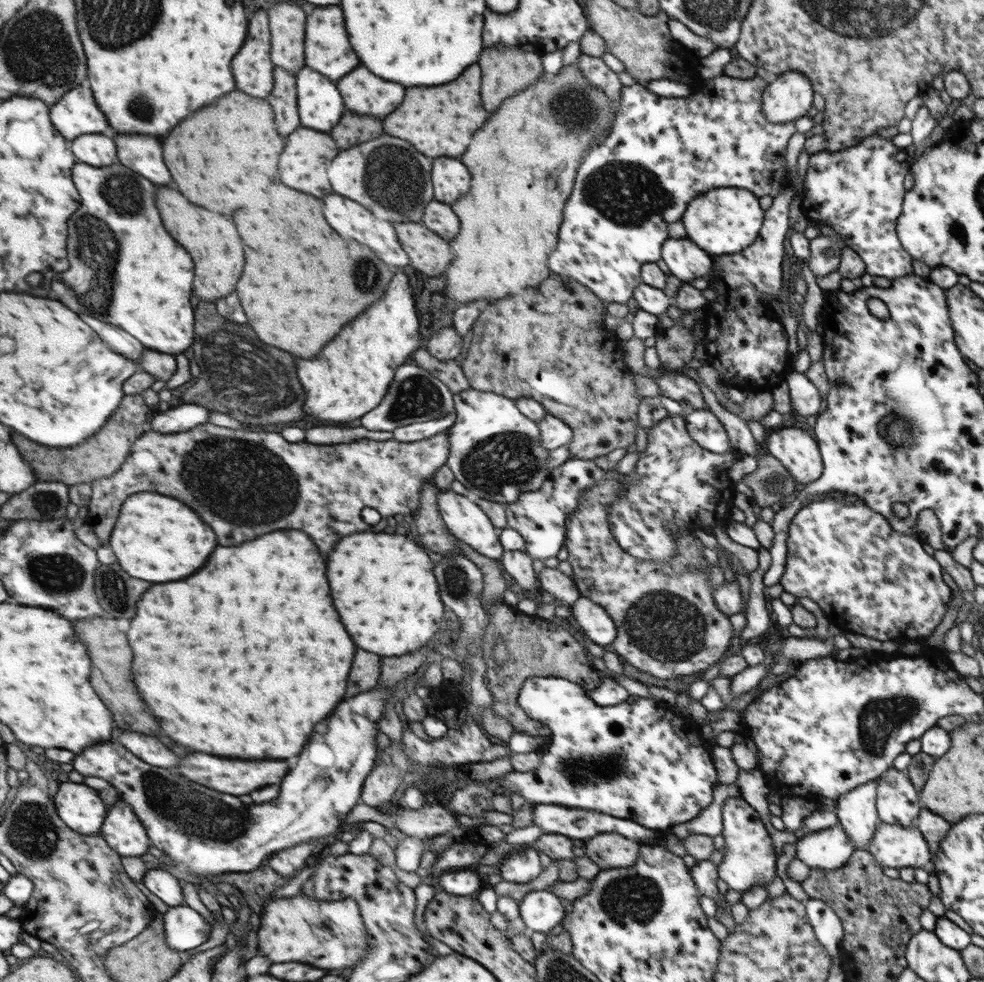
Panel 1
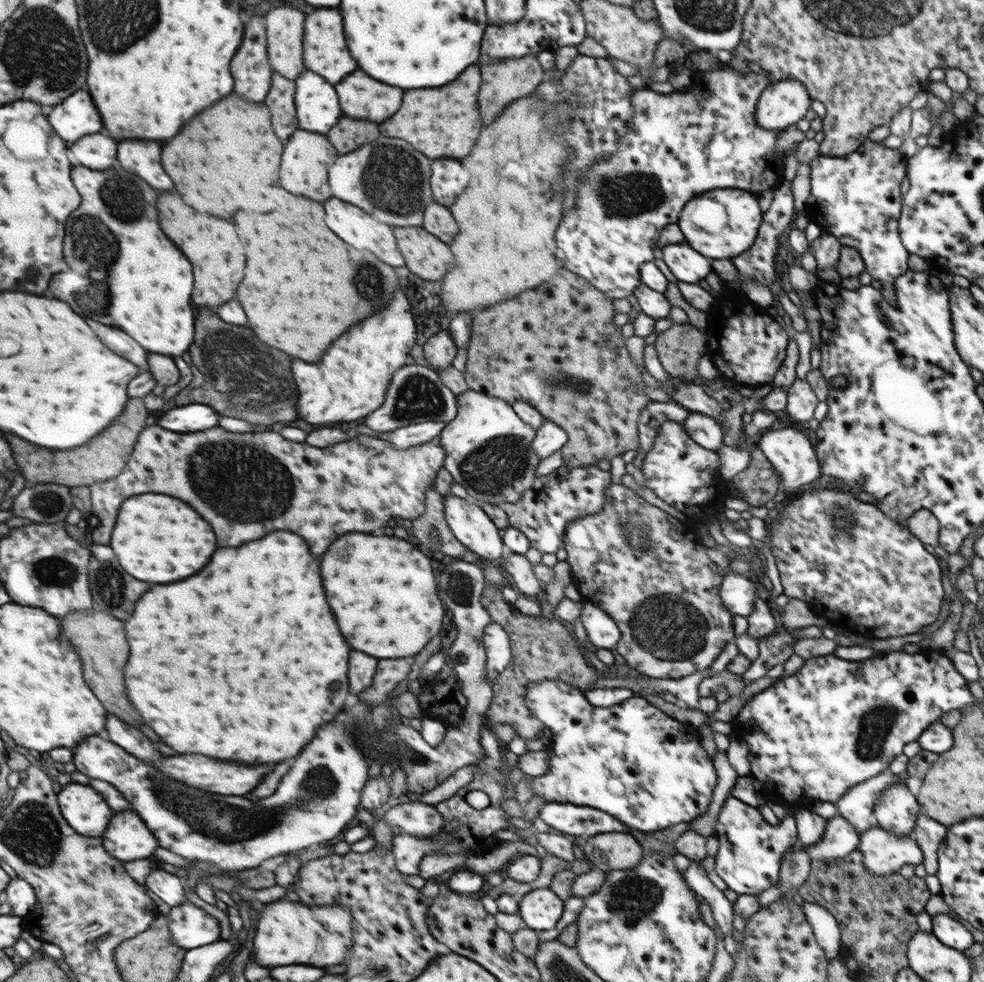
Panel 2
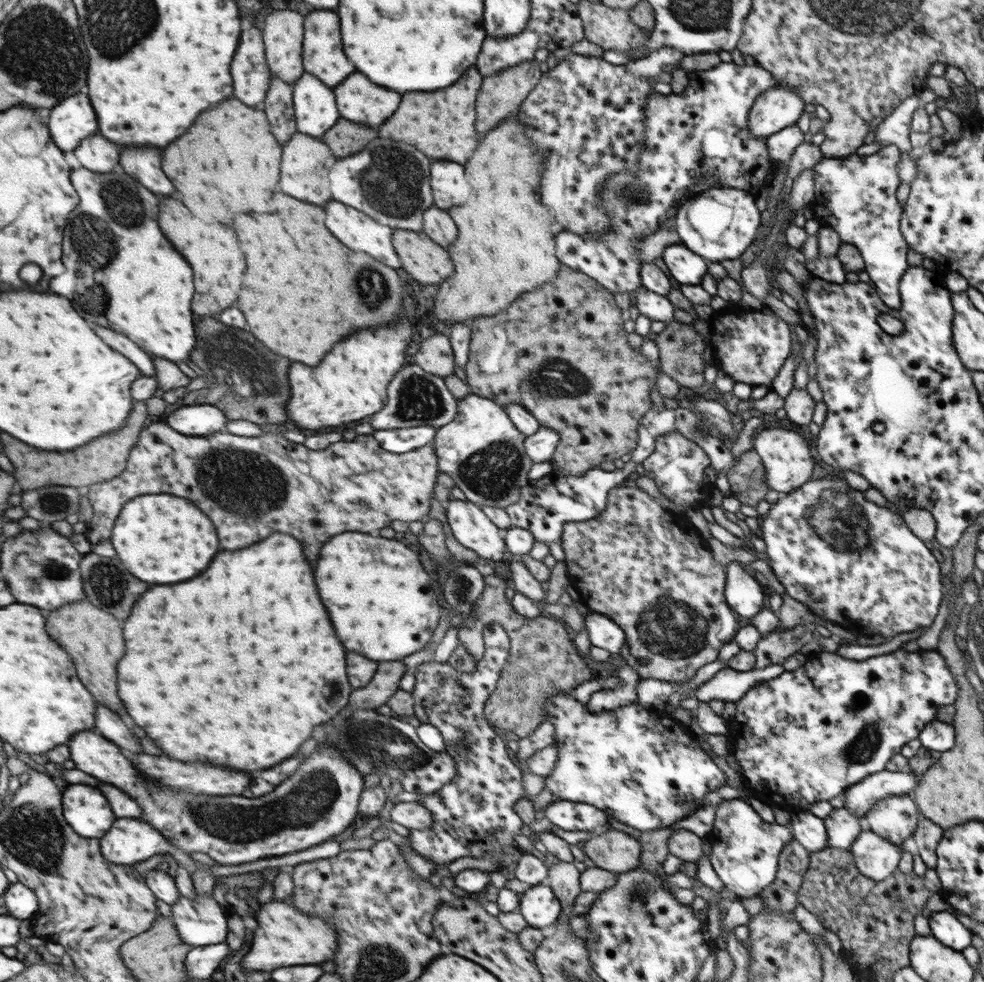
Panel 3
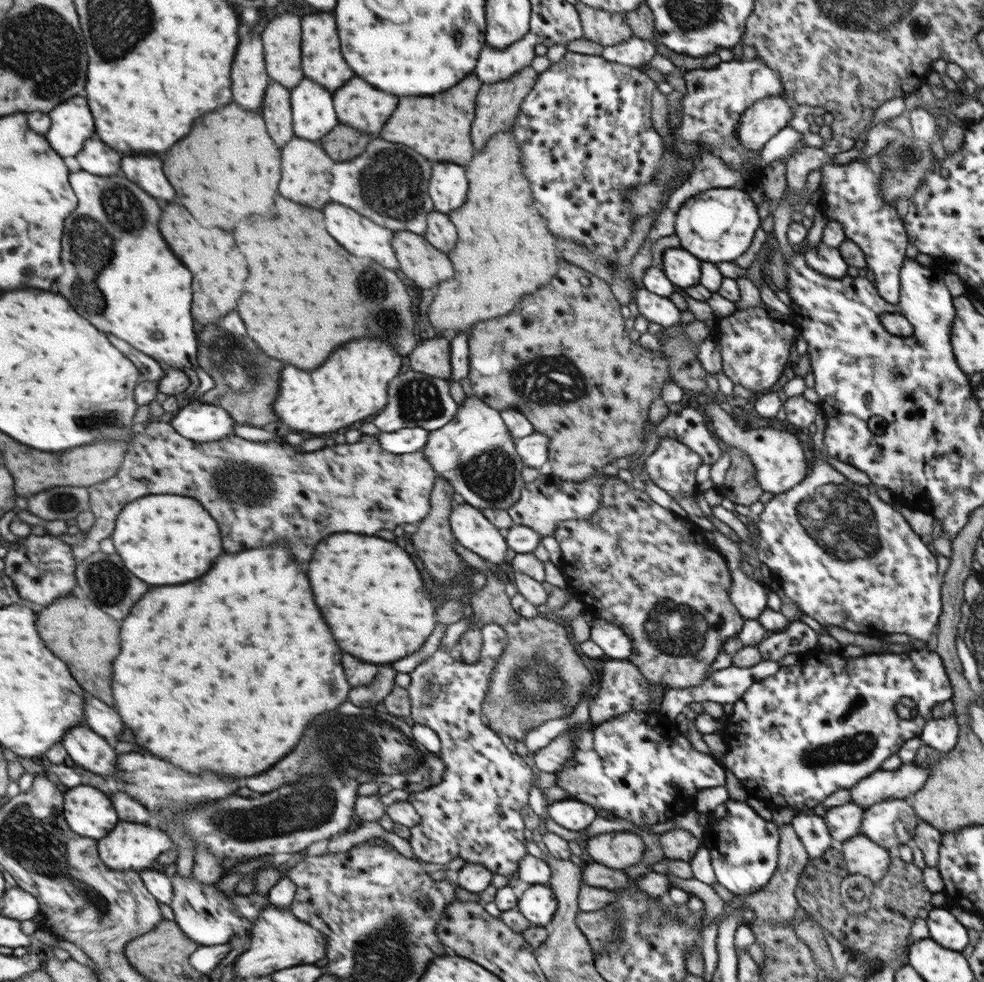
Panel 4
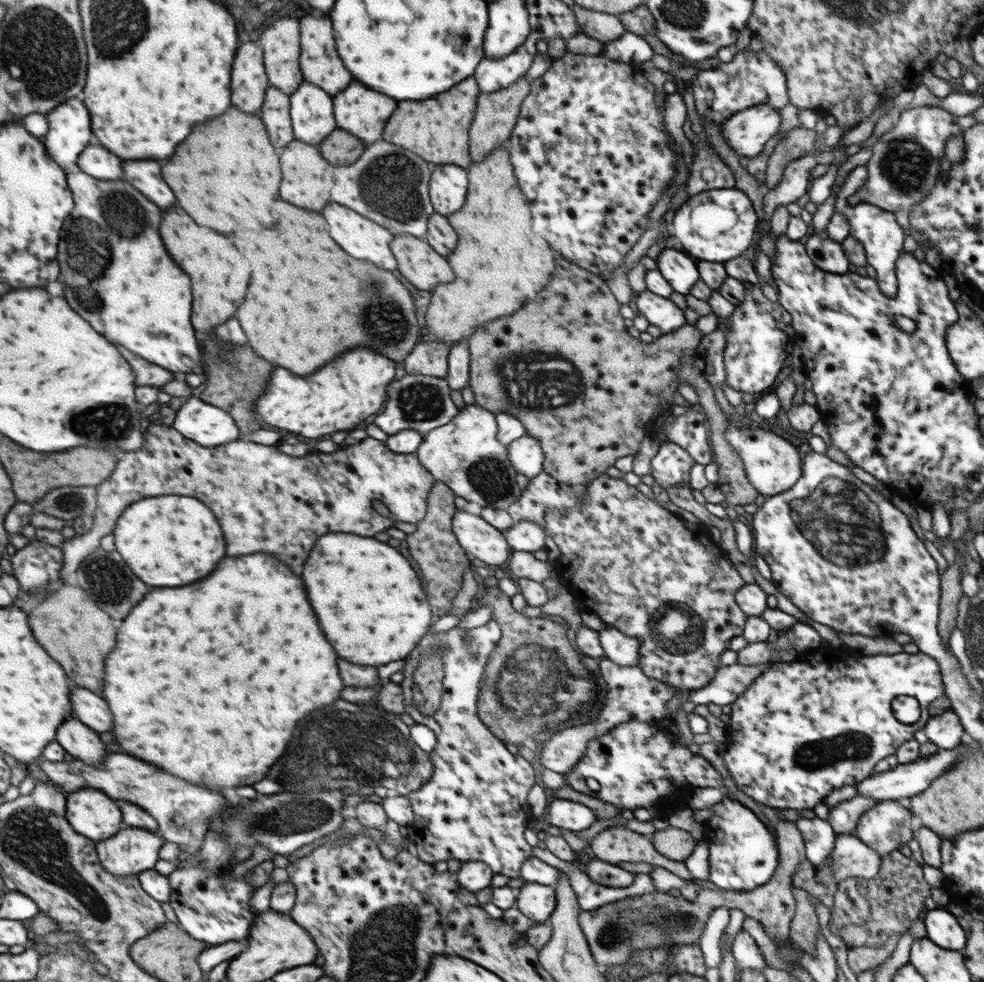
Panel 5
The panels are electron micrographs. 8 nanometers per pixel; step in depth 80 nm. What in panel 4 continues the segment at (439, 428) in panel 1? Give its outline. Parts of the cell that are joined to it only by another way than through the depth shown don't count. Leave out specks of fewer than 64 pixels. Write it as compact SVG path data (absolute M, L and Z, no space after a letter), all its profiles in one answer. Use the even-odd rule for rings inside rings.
M400 428L396 432L380 432L379 445L391 454L406 455L421 450L427 444L427 430L423 428Z

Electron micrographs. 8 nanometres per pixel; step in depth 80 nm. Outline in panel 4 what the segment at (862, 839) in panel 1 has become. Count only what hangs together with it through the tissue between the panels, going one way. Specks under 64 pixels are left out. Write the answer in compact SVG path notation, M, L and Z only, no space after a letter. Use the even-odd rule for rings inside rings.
M911 762L902 764L897 770L875 771L848 789L850 802L866 809L882 800L904 799L925 784L931 767Z

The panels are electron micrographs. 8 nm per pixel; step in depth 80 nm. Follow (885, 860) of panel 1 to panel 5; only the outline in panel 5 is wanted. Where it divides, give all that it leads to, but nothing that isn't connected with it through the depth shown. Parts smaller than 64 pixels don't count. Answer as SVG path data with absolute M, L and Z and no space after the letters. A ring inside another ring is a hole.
M837 834L829 854L831 872L837 882L846 878L859 877L866 881L873 879L881 870L882 857L853 834Z

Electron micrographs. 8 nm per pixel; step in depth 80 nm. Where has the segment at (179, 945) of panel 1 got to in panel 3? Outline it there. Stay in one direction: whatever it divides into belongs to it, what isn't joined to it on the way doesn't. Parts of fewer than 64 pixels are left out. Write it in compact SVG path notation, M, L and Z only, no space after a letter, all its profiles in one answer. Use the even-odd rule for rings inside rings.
M198 894L191 900L181 895L180 901L171 906L172 920L178 927L179 936L193 947L206 947L212 944L221 944L227 940L229 924L227 920L231 917L231 910L221 906L209 894Z

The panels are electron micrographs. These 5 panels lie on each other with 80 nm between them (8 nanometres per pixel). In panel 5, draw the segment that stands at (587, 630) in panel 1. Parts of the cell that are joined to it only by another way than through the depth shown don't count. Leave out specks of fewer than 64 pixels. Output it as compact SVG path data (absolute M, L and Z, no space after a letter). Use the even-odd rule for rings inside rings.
M605 626L597 631L602 656L615 664L635 667L638 662L638 642L634 637L625 636L616 628Z

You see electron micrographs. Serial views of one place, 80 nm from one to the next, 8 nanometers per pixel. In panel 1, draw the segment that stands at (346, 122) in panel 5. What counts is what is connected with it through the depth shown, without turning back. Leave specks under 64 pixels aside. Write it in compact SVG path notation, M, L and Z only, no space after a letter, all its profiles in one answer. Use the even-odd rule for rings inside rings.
M365 66L355 68L351 76L345 76L337 82L343 98L347 100L347 108L357 114L385 116L393 112L403 100L403 86L381 80L373 76Z

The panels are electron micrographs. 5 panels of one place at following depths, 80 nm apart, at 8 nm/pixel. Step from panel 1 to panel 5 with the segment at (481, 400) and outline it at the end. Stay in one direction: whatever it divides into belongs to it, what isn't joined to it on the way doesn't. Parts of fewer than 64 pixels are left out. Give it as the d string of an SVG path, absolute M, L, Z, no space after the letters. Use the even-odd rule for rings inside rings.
M474 403L463 406L449 423L442 427L434 428L434 431L422 436L422 445L418 447L415 454L419 462L430 472L435 481L441 481L460 496L467 503L475 503L483 508L507 509L517 498L519 498L522 485L515 482L516 470L510 463L507 454L507 445L498 441L498 421L494 413L487 409L479 408Z

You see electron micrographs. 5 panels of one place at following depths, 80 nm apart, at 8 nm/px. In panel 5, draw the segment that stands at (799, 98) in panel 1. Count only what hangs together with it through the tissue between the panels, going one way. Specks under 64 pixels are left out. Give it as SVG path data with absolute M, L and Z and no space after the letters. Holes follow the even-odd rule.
M755 105L735 112L719 124L721 135L743 162L759 154L769 136L779 130L777 109L771 105Z

